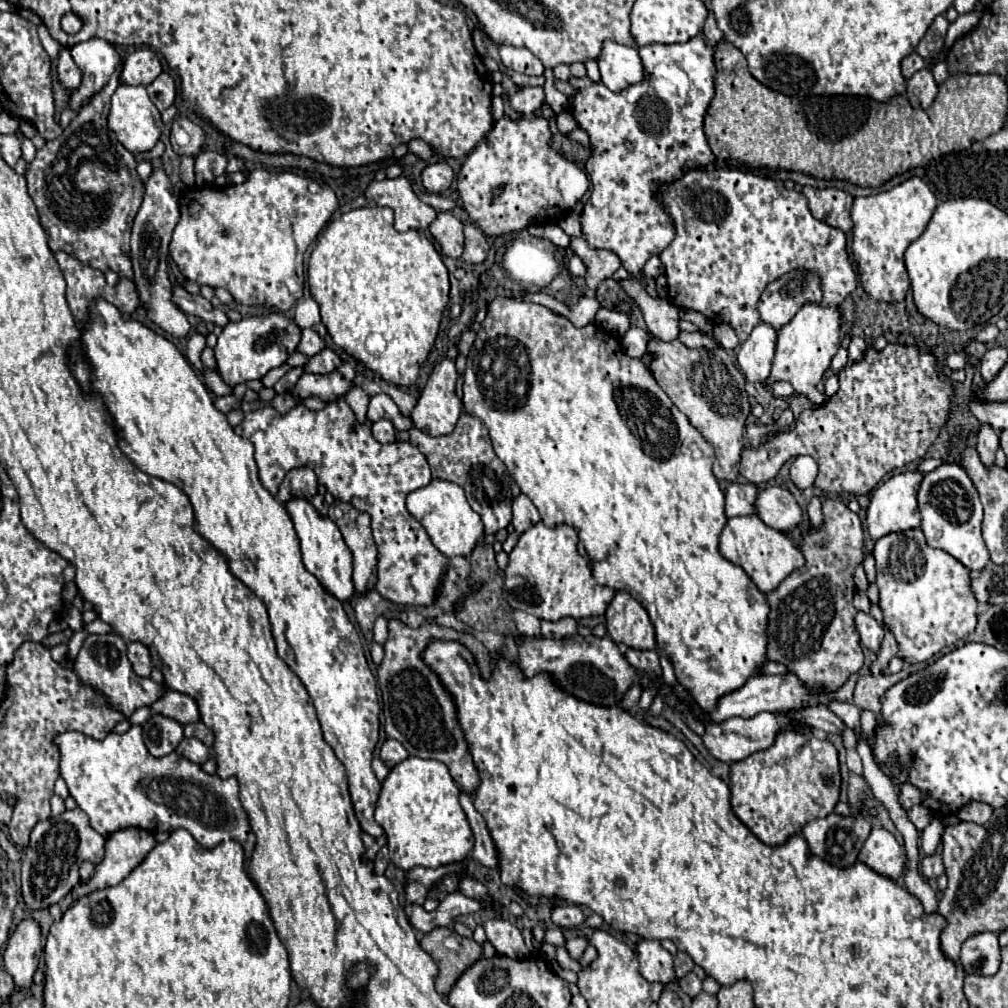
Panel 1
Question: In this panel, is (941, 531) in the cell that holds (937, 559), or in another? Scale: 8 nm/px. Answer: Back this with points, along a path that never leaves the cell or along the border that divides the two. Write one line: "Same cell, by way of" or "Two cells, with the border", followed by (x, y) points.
Two cells, with the border (920, 527), (924, 532), (927, 544), (931, 548), (944, 550), (964, 566)

